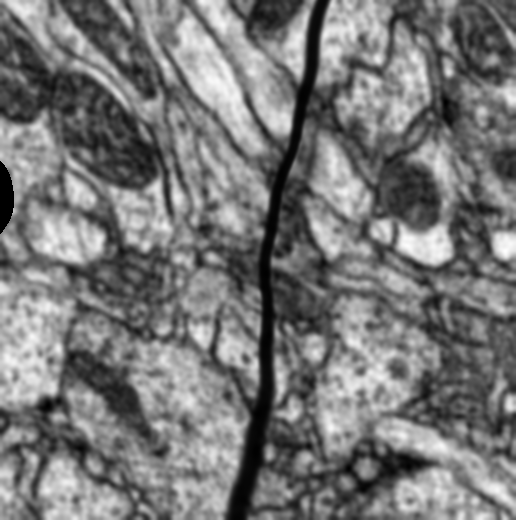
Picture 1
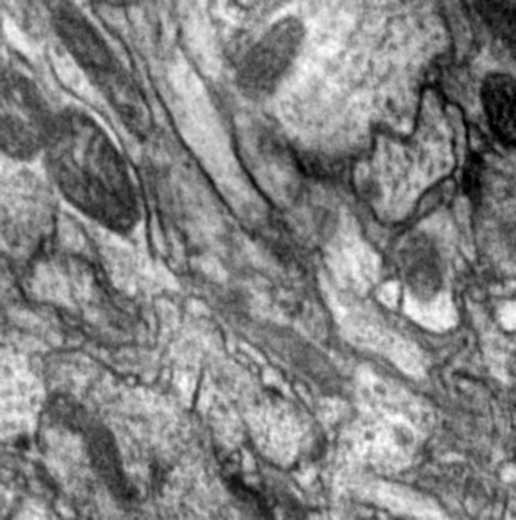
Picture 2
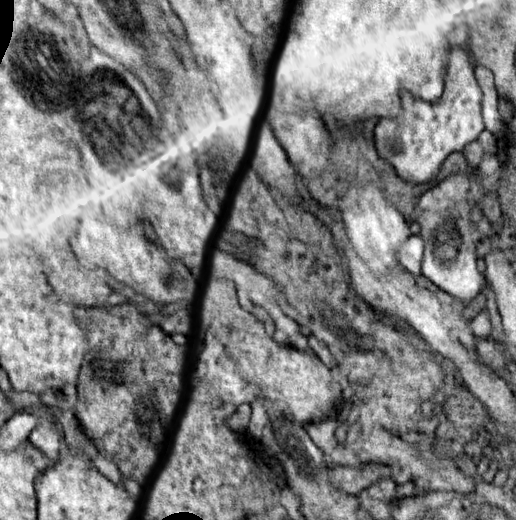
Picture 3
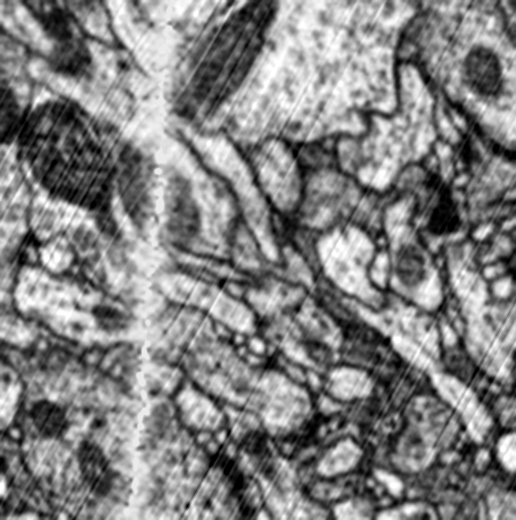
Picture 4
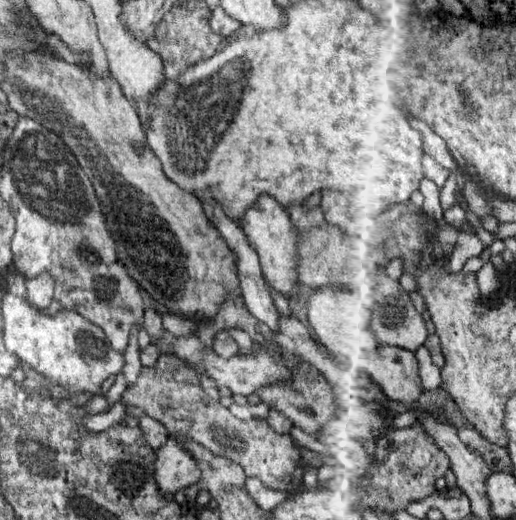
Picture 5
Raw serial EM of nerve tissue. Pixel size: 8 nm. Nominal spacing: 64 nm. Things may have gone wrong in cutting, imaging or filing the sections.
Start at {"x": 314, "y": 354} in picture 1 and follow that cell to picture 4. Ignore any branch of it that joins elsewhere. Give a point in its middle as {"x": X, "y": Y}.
{"x": 344, "y": 383}

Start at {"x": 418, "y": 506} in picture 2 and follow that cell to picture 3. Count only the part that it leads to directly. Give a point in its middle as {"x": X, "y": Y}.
{"x": 380, "y": 446}

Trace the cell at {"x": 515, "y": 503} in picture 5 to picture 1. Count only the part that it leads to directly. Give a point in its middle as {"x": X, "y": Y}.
{"x": 512, "y": 401}

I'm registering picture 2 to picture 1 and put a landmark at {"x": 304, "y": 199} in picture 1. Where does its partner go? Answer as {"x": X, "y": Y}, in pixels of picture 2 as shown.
{"x": 314, "y": 259}

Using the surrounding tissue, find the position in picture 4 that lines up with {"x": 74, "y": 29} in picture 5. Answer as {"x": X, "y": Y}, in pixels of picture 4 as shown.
{"x": 86, "y": 0}

